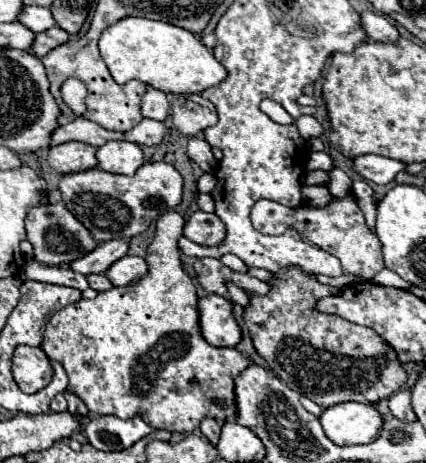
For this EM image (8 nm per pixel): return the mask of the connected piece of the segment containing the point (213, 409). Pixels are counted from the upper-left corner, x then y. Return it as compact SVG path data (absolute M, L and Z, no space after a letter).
M176 210L162 214L156 222L156 236L148 246L146 264L148 274L134 284L114 286L112 290L98 292L94 300L80 300L58 310L46 324L46 342L42 348L50 360L62 362L70 382L68 392L78 396L90 412L104 416L112 414L122 420L140 416L156 430L170 432L194 432L208 416L218 422L236 420L236 376L242 374L252 360L236 348L210 346L200 334L200 310L198 294L192 278L182 270L178 238L184 230L184 216Z

